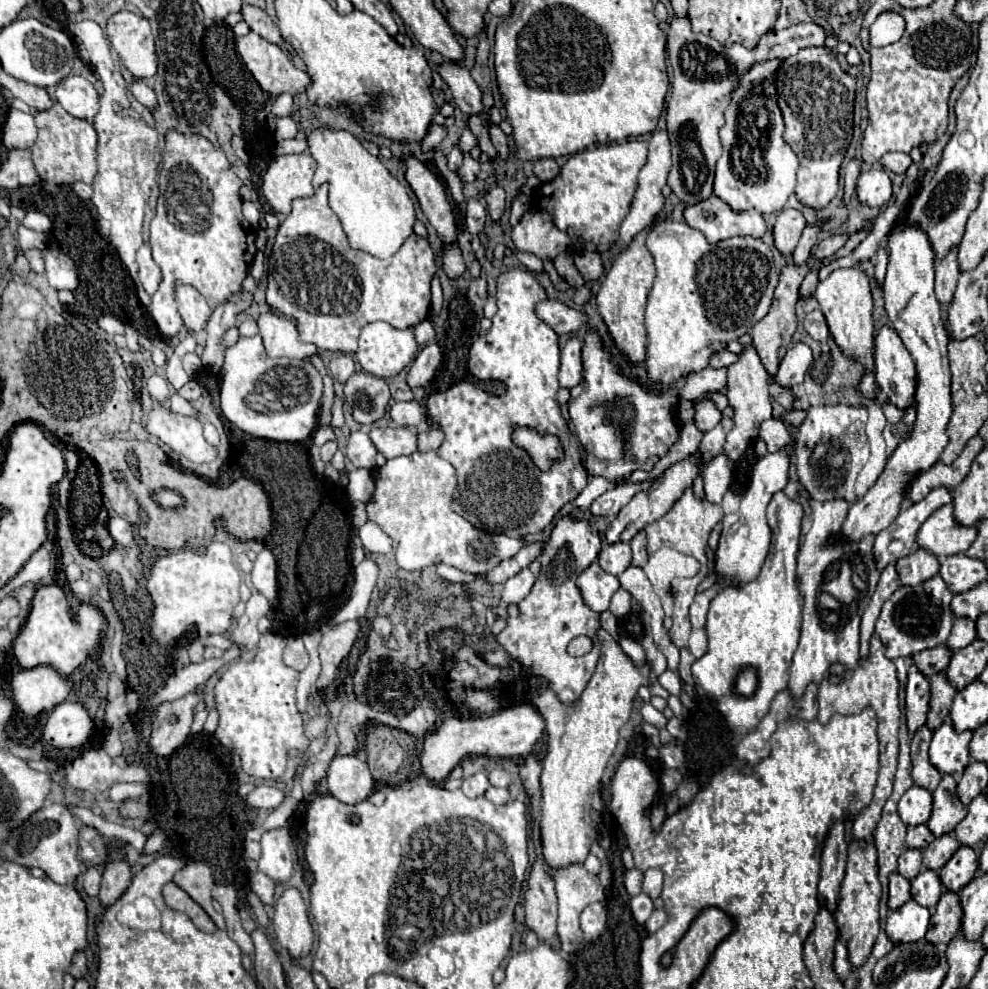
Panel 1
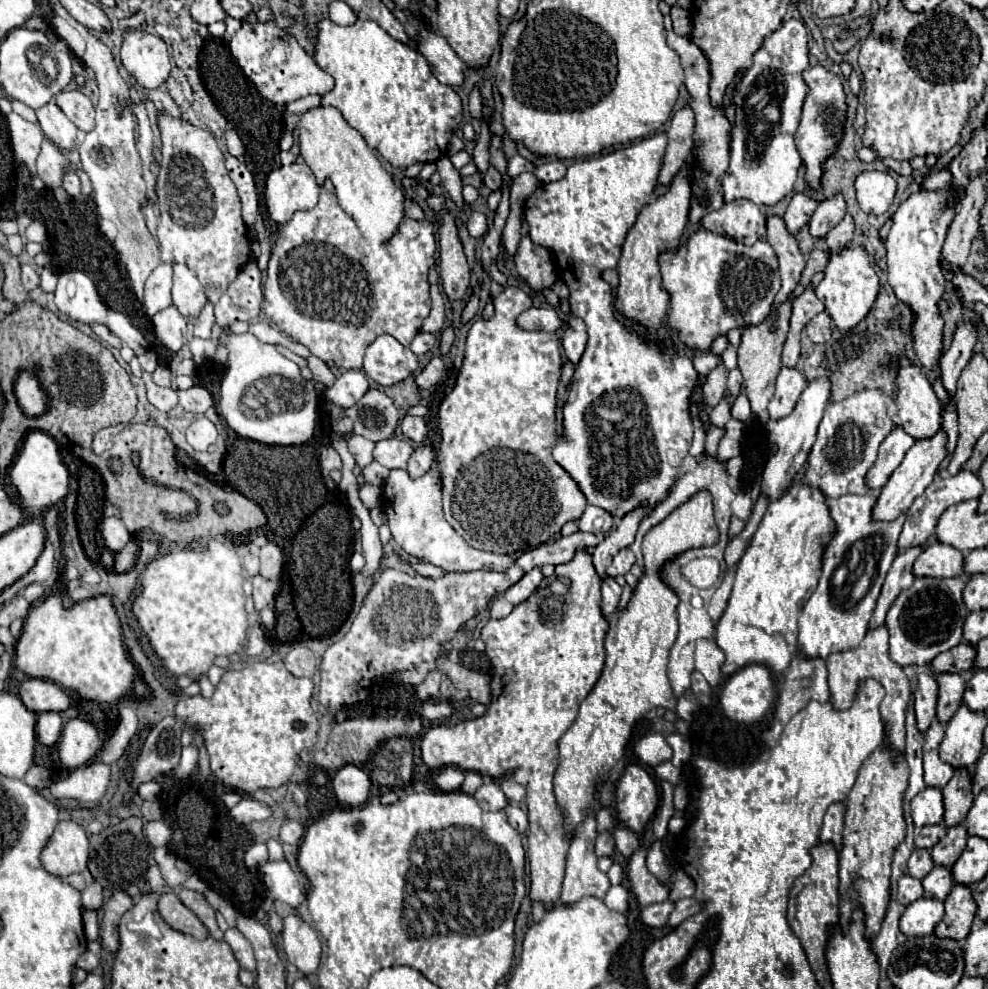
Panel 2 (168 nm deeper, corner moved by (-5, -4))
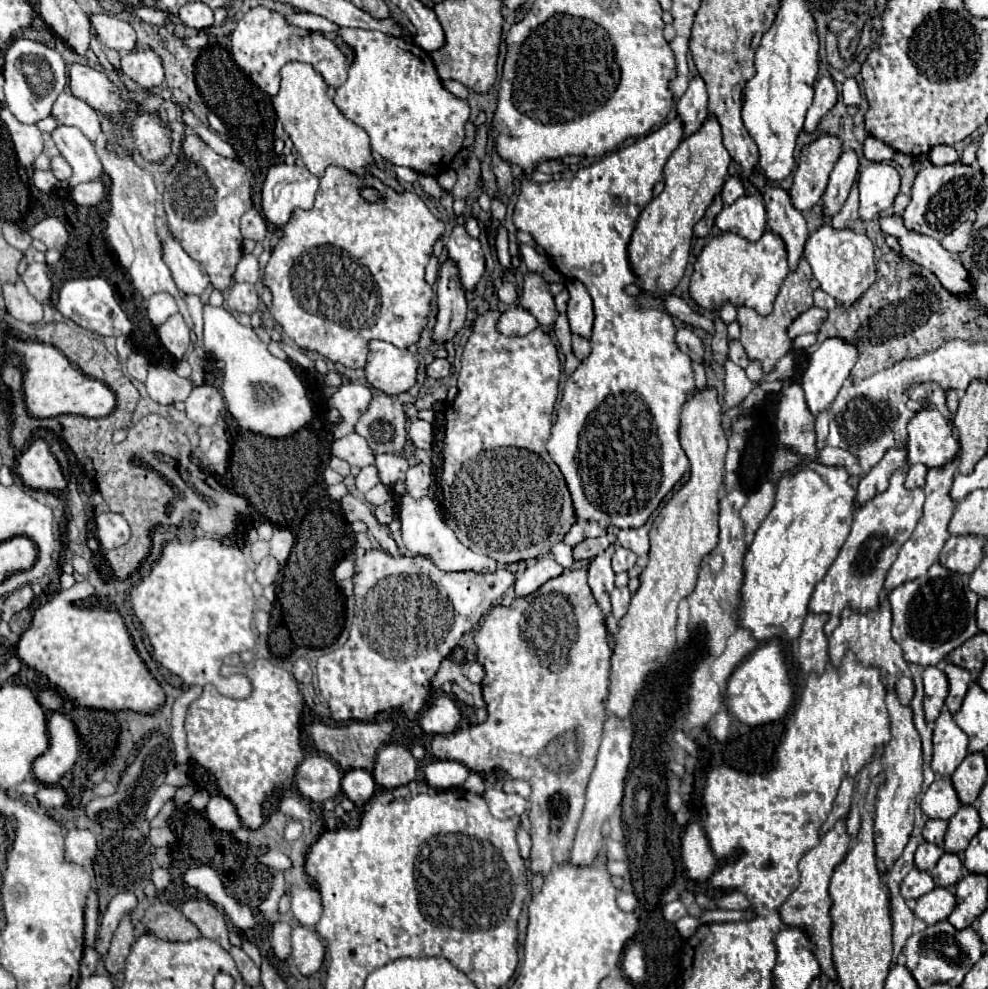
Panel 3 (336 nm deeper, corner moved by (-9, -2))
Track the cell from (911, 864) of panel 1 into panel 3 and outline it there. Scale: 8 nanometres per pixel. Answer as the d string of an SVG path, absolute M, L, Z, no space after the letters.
M921 843L915 851L915 867L921 869L921 871L931 871L937 861L941 859L943 855L943 849L933 845L933 843Z

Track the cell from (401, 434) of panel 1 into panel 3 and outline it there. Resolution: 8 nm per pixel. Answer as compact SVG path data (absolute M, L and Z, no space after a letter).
M377 455L375 465L379 469L381 483L393 485L399 479L405 479L405 471L409 467L407 459L403 455Z

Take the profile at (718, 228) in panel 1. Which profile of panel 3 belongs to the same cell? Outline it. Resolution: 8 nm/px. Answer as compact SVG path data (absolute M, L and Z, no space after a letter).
M743 195L733 205L725 205L715 217L715 225L721 231L731 231L745 237L747 241L757 241L765 233L765 205L761 197Z

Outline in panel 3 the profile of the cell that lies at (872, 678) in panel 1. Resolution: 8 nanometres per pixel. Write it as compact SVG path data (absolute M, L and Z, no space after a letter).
M885 603L879 609L875 609L871 613L865 613L865 615L855 613L851 609L843 611L841 625L833 631L833 635L829 639L829 659L831 659L831 665L839 667L847 651L853 651L861 665L877 667L881 671L881 679L885 683L885 689L887 691L895 691L903 705L911 703L913 691L915 691L913 689L913 679L911 679L909 665L903 659L901 647L891 637L891 607L889 607L889 603Z

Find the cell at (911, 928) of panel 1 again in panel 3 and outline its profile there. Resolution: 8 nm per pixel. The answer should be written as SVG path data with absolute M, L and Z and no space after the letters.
M935 887L933 891L929 891L927 895L917 899L917 907L913 913L927 925L935 925L935 923L947 919L949 913L953 911L953 907L955 907L955 897L951 895L951 891L943 889L943 887Z

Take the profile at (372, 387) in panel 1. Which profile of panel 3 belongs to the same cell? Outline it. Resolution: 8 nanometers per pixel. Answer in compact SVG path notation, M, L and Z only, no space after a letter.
M375 393L367 411L359 417L355 433L365 437L375 455L379 453L403 453L407 439L405 411L393 395Z

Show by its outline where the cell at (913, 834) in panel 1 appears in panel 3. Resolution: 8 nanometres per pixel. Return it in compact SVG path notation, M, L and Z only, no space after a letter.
M937 819L937 821L927 821L925 827L923 827L923 837L925 841L929 843L935 843L935 845L943 845L943 837L947 833L947 821L943 819Z

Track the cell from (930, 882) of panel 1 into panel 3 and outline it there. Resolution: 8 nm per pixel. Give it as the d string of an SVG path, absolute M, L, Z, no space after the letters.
M943 853L933 871L929 871L937 887L953 887L963 877L963 863L957 855Z

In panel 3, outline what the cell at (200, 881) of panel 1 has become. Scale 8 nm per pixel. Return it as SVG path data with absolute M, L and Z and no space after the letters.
M191 899L181 909L185 917L199 927L203 937L221 943L223 949L229 951L231 943L227 937L227 923L223 911L217 905L213 905L209 899Z

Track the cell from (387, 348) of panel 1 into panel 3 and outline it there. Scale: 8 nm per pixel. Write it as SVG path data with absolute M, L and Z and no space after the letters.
M371 341L365 365L365 379L371 387L399 395L415 385L417 359L409 349L399 349L387 341Z

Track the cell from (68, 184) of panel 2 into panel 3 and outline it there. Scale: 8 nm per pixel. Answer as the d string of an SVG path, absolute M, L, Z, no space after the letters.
M53 157L51 159L51 169L53 169L53 175L59 179L59 181L65 181L65 179L71 179L71 165L61 157Z

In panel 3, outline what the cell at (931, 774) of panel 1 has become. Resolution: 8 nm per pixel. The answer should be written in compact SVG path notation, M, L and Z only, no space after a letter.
M943 709L933 729L933 763L931 769L939 777L951 777L967 755L967 735L957 727L953 715Z

